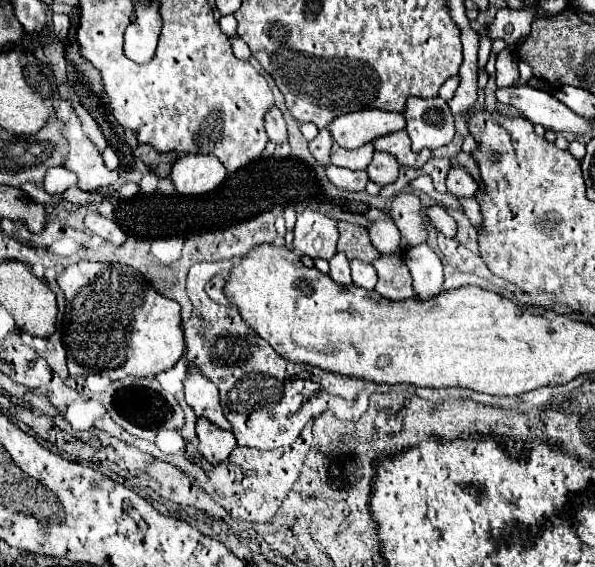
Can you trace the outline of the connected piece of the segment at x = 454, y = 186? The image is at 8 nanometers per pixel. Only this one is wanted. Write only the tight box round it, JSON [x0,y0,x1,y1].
[447,168,479,198]

